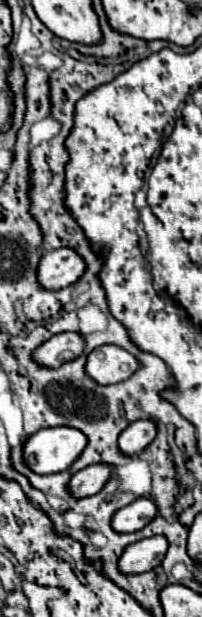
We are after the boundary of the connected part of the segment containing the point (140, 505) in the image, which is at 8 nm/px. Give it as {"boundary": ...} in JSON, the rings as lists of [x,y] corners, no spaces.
{"boundary":[[[138,498],[114,514],[112,528],[116,532],[138,532],[156,518],[156,512],[158,508],[152,498]]]}

